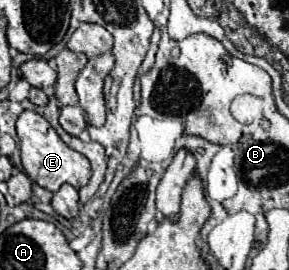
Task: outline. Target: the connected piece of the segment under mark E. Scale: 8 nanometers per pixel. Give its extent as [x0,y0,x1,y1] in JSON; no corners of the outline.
[17,110,91,192]

